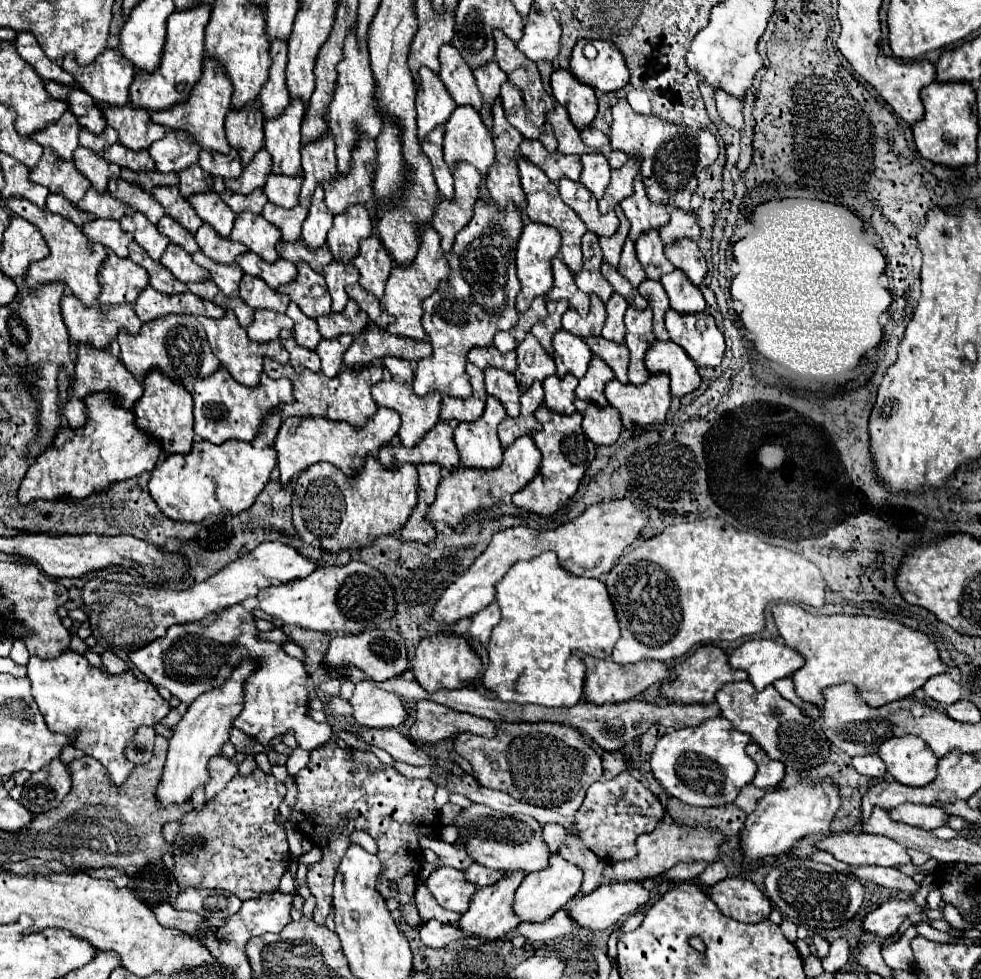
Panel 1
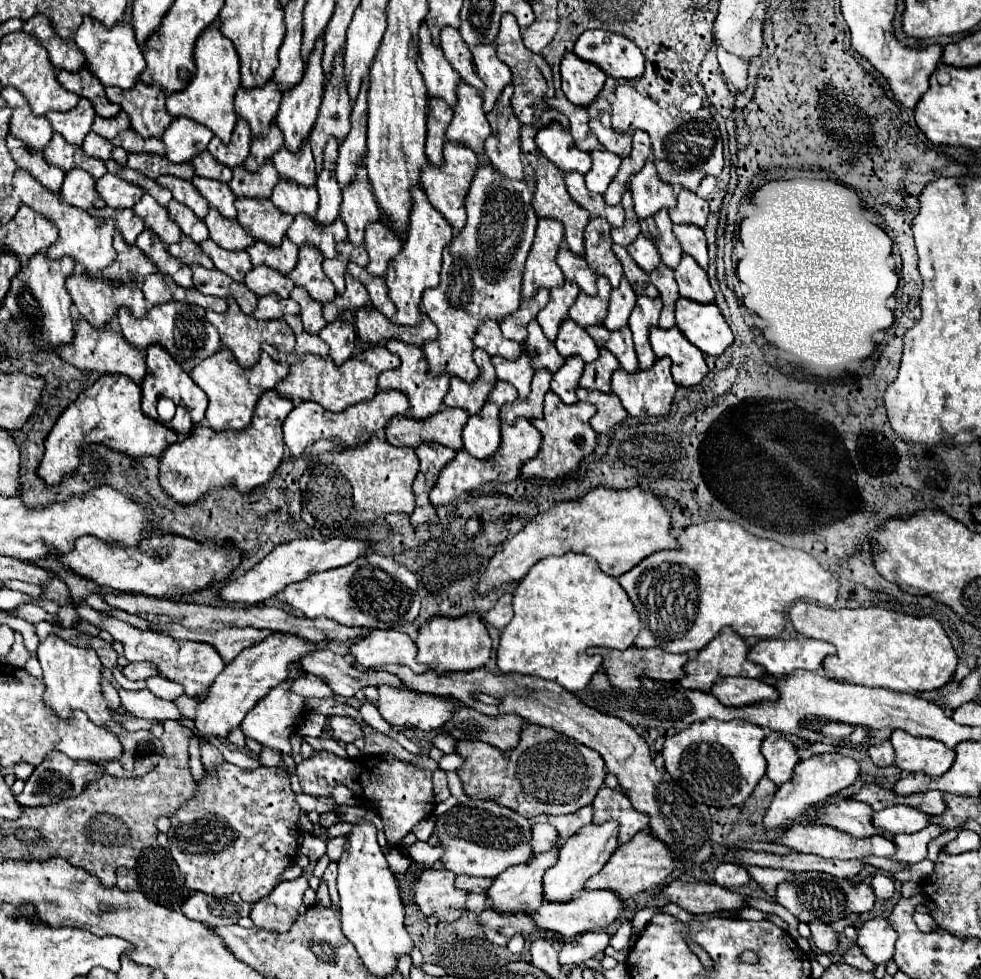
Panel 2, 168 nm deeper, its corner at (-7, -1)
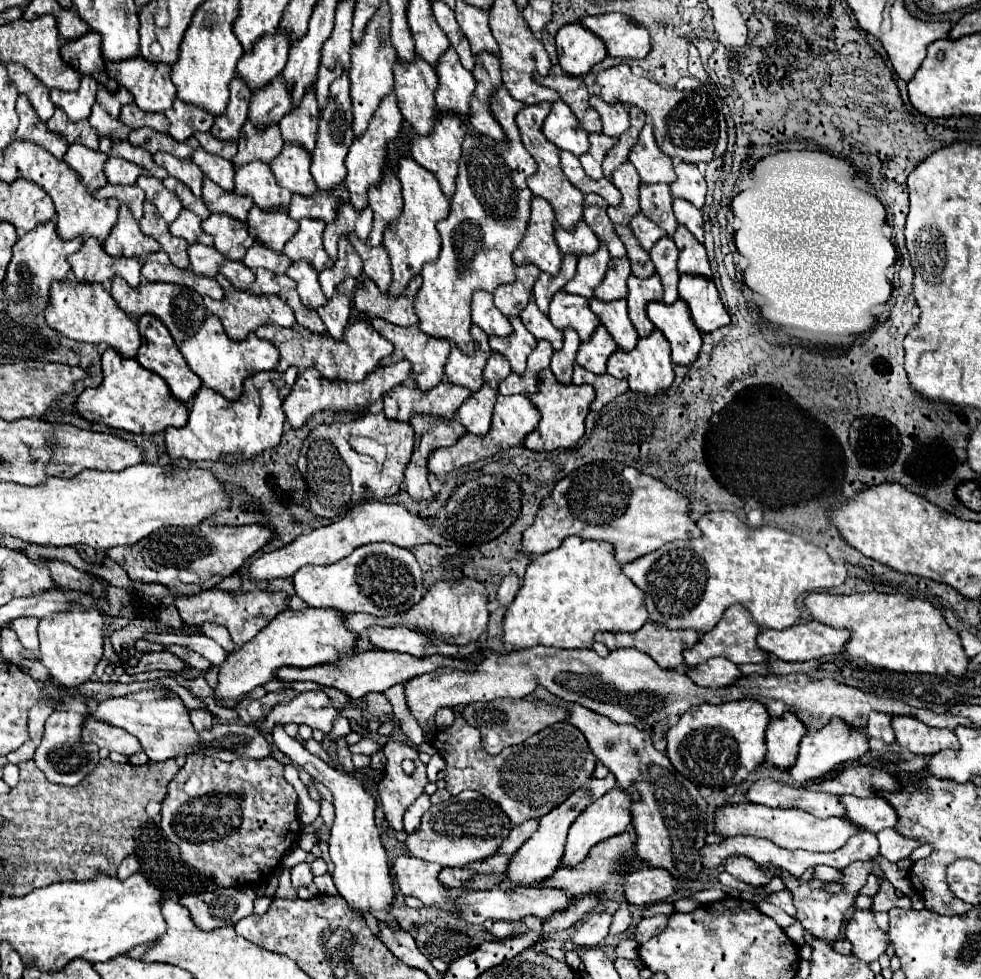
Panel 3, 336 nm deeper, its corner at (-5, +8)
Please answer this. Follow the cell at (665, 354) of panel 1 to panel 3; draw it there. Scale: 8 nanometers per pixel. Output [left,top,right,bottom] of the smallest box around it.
[648,298,702,366]

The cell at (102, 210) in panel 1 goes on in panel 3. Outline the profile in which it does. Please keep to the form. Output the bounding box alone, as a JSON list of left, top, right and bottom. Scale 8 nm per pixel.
[104,156,142,184]

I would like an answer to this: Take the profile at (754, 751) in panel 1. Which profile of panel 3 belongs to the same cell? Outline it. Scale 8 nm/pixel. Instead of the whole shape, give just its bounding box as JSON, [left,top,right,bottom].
[766,712,806,770]

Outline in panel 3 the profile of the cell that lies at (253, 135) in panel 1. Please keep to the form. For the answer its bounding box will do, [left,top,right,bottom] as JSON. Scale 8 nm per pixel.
[238,28,290,90]

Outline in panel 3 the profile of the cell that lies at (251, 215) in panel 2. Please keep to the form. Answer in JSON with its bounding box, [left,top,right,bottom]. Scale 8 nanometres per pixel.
[234,160,292,210]

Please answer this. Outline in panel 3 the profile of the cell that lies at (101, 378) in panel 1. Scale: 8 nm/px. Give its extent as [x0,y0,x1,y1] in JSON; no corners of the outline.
[46,282,140,358]

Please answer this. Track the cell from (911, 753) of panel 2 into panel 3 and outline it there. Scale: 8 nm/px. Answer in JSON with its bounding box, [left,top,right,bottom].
[892,716,958,754]

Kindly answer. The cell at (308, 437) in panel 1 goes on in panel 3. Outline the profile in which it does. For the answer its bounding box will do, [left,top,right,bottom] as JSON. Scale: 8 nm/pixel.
[282,360,410,428]

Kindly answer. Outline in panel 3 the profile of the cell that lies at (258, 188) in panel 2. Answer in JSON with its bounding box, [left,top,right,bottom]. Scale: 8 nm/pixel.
[232,120,284,168]

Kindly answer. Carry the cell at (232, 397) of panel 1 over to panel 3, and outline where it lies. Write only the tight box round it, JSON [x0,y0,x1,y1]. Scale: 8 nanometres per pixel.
[180,314,278,400]

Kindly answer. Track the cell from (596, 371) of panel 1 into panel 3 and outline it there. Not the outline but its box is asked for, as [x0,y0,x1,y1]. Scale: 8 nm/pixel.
[576,324,616,374]

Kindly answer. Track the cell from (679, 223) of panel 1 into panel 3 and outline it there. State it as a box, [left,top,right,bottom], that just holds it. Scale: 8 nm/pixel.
[670,162,706,208]

